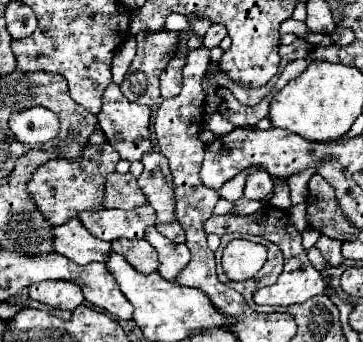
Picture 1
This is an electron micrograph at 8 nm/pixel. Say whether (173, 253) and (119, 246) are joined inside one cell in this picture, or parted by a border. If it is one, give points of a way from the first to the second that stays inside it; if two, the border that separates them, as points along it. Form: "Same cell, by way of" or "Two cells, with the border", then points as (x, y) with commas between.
Two cells, with the border (145, 239), (148, 240), (148, 242), (156, 249), (156, 252), (158, 252), (159, 266), (157, 271)

